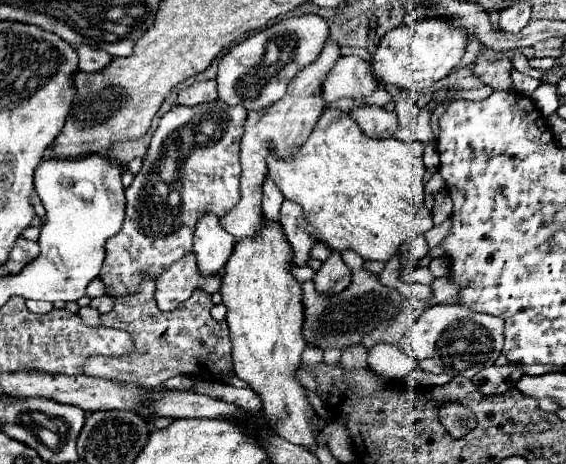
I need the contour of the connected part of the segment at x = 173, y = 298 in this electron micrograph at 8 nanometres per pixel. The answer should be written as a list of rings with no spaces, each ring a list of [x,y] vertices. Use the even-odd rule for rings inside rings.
[[[189,253],[187,259],[173,263],[167,271],[163,271],[157,277],[157,305],[161,311],[173,311],[179,303],[189,299],[195,289],[201,289],[205,293],[217,293],[221,289],[221,275],[215,277],[201,277],[197,273],[195,255]]]

